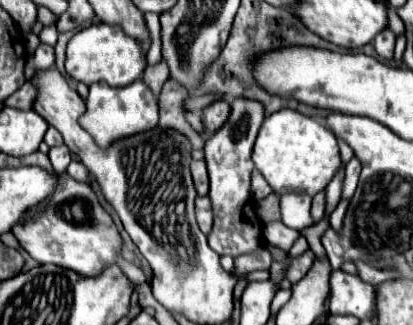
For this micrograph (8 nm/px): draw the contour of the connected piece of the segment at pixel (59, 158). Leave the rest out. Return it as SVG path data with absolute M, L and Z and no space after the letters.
M55 146L55 148L49 150L49 160L51 160L55 172L61 174L61 172L67 170L67 166L71 162L71 156L69 156L69 150L65 146Z

